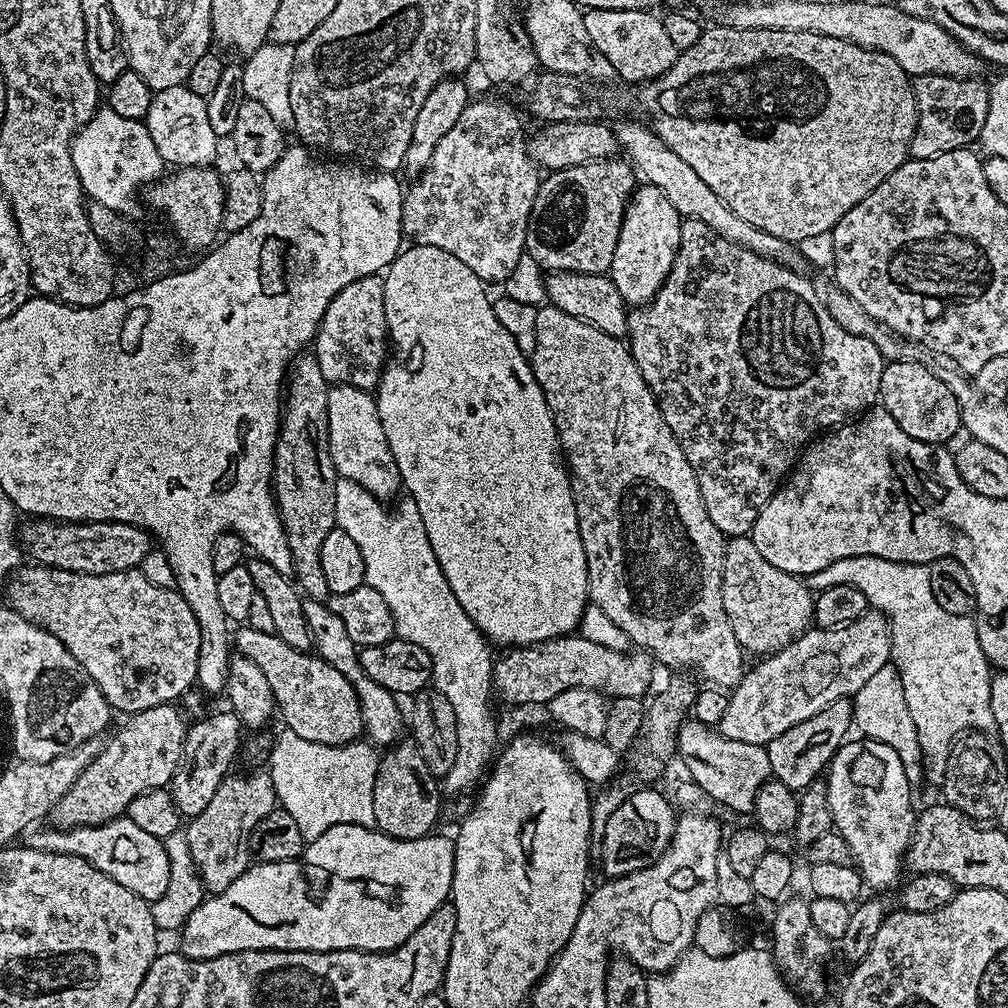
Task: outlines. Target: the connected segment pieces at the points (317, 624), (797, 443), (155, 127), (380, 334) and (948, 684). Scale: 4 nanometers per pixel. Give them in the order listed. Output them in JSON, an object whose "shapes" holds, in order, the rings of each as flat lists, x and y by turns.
{"shapes":[[[311,598,304,600,304,614,308,629,312,635,312,648,315,655,327,662,331,668,342,673,355,686,356,693,359,694,364,705,362,718,364,719,364,732,366,736,369,736,367,739,373,745,384,744,383,746,391,746,395,744,401,735,400,708,396,705,397,697,382,686,378,686,378,682,372,681,364,673,360,665,357,646,350,638,350,634,346,634,346,625,342,622,342,618,338,618,338,614,330,611,327,603]],[[684,220,680,225,679,254,659,294,652,300,651,307,647,310,629,311,626,343,632,350,634,362,646,386,650,386,650,390,656,395,656,403,659,404,666,418,666,426,670,426,674,438,682,446,682,454,686,454,686,462,690,462,694,470,702,494,702,502,706,506,706,514,710,514,710,522,714,522,714,526,718,526,718,530,723,532,725,537,746,536,751,533,762,506,766,506,768,499,784,483,797,463,802,449,813,437,825,430,835,429,849,418,863,413,869,406,877,403,886,359,871,340,847,332,834,322,829,323,827,332,823,322,820,321,821,304,822,300,818,292,816,296,814,289,807,288,803,278,793,269,722,238,722,234,710,230,706,222]],[[184,84,159,89,143,118,161,157,172,166,204,166,216,156,216,132,212,129,209,101,194,94]],[[379,275,358,278,358,282,350,282,346,290,336,295,316,332,314,355,318,370,322,370,322,378,326,378,329,385,349,384,371,393,380,387,389,352,383,279]],[[855,556,845,561,840,570,841,579,862,590,879,611,892,618,900,612,900,620,891,621,891,659,898,662,910,718,914,718,914,730,918,730,923,779,943,785,944,771,954,751,952,739,971,728,991,733,996,726,992,713,993,673,984,657,975,619,950,614,950,610,938,606,925,565]]]}

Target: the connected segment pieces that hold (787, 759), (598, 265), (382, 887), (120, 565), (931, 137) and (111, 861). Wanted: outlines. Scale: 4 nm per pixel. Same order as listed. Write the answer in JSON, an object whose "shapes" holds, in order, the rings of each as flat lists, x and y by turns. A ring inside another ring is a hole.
{"shapes":[[[851,699,836,700,818,714,806,718,804,724,790,726,786,734,774,738,766,746,770,754,770,766,775,779,793,790,803,790,817,779,816,776,827,769,838,747,838,739,828,728,852,728,854,724,854,704]],[[624,158,591,160,578,166,549,171,541,179,528,219,524,243,527,259,541,264,548,272,607,273,612,267,620,231,624,229,624,211,628,208,629,200,633,199,632,187,635,186,636,180,638,181,638,176,633,165]],[[343,824,326,830,326,834,311,841,305,847,304,853,296,860,274,862,273,864,253,863,248,871,237,878,225,892,209,895,188,916,182,927,182,935,184,934,183,955,193,958,207,958,218,956,221,952,229,950,250,950,251,948,277,948,279,952,326,952,329,948,350,948,353,946,361,950,391,950,404,941,439,904,445,903,449,899,454,878,456,846,449,837,447,840,444,836,435,836,423,840,395,840,392,836,379,830,363,828,357,824]],[[36,518,24,529,18,532,18,540,23,551,33,557,33,561,47,564,49,568,61,568,71,572,86,572,88,574,110,574,121,572,127,568,140,568,148,552,153,551,154,540,143,528,133,524,123,524,113,520,85,520,83,522,69,522,67,520,49,520,47,518]],[[917,76,911,81,912,97,916,103,916,133,908,143,908,156,914,160,934,158,955,148,963,148,969,143,968,132,972,138,979,137,983,123,986,122,989,85,980,78,960,79,954,76]],[[127,815,117,816,115,820,101,824,95,828,69,828,67,830,47,830,40,832,33,840,30,840,31,847,40,848,43,852,65,852,86,858,91,864,94,864,98,870,102,870,114,882,120,886,126,886,134,894,138,894,143,900,153,902,162,898,170,884,170,858,167,854,167,848,164,840,154,834,146,834,146,830,134,826]]]}

